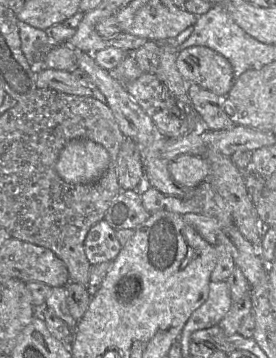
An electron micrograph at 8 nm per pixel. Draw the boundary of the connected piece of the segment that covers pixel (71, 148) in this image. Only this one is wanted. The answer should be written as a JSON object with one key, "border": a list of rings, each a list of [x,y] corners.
{"border":[[[73,139],[61,150],[55,170],[67,183],[89,184],[103,175],[109,160],[109,154],[102,145],[88,139]]]}

